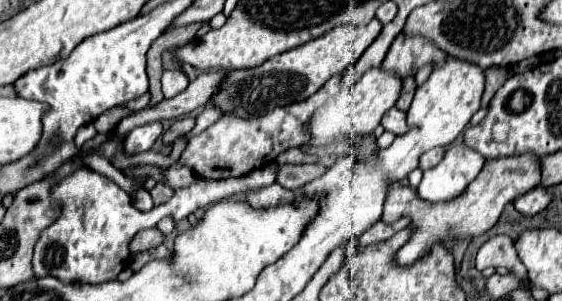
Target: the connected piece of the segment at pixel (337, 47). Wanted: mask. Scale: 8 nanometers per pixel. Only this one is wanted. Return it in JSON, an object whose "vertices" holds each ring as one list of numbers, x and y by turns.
{"vertices":[[371,19,363,27,341,25,319,39,313,39,301,47,295,47,287,53,267,59,259,67,229,71,227,77,221,81,219,91,213,95,209,103,219,107,225,115,233,113,243,119,253,119,265,115,277,105,291,105,293,101,303,101,313,93,317,93,329,77,341,73,349,63,357,63,357,59,375,41,381,29,383,25,377,19]]}

